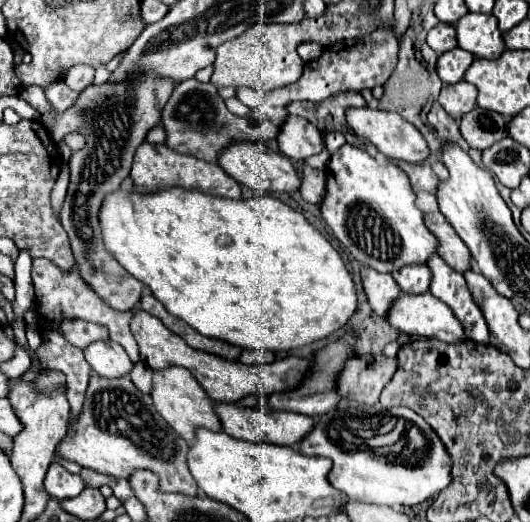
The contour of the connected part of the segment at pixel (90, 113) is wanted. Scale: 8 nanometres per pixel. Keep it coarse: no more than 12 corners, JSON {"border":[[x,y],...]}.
{"border":[[127,75],[83,89],[53,141],[77,131],[61,225],[83,279],[113,309],[143,285],[101,243],[97,207],[177,87]]}

